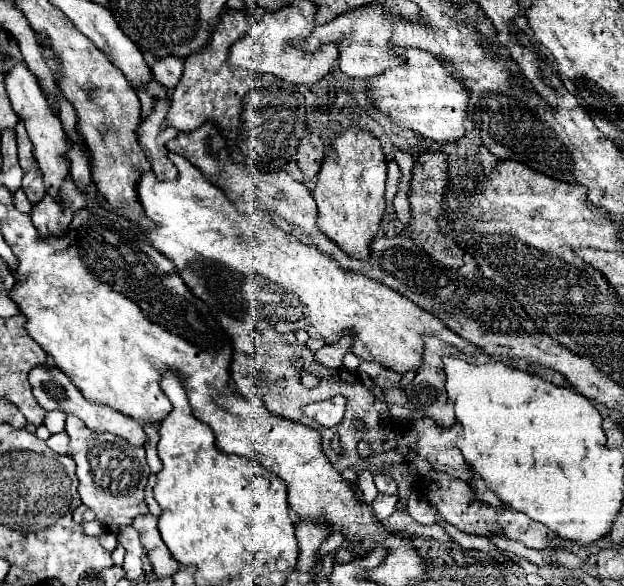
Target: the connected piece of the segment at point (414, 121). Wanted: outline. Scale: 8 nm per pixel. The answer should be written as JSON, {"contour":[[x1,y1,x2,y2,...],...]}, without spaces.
{"contour":[[404,48,402,56,406,60,402,66,386,70,370,80,368,94,372,98,374,108,384,114,388,112,388,116,400,128,412,130,424,138,436,142,456,142,458,138,462,138,466,134,466,104,470,98,462,80,458,80,456,74,452,74,452,70,446,68,432,54,426,54,416,48]]}

